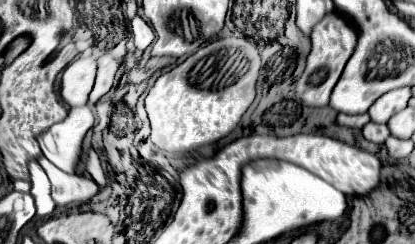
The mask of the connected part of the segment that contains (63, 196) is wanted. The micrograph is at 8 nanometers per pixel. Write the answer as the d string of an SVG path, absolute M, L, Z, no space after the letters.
M51 165L51 193L57 205L69 205L69 203L87 203L99 193L99 185L91 177L83 175L69 175Z

